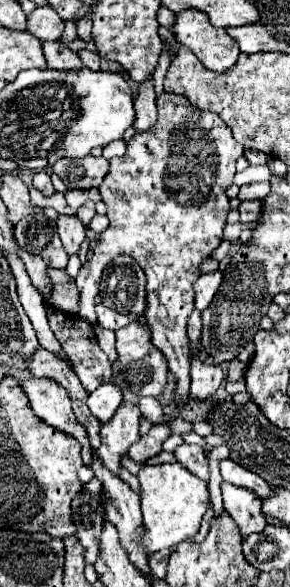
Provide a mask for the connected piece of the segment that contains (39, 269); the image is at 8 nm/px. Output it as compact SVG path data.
M18 249L18 255L20 255L20 259L24 259L24 265L26 265L26 271L32 279L32 285L42 293L44 301L48 301L48 297L50 297L50 279L46 277L46 263L40 257L30 255L22 249Z

